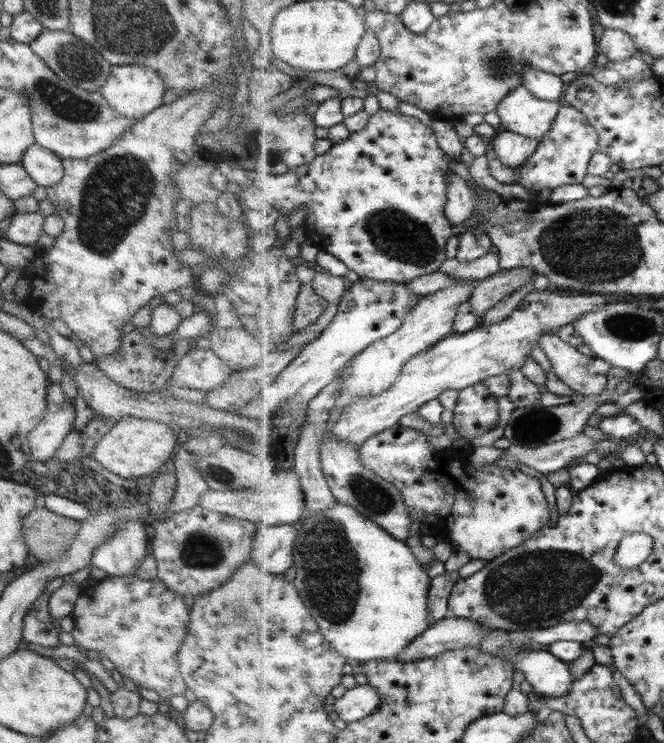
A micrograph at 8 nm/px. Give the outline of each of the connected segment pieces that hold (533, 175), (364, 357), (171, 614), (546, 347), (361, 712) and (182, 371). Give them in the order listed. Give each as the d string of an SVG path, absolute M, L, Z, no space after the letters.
M563 105L556 119L554 128L546 134L536 154L532 156L524 166L516 168L520 169L520 174L518 174L516 182L512 182L512 184L518 183L528 188L528 190L536 190L548 195L553 190L564 185L582 183L586 180L586 176L588 176L592 159L596 156L596 153L600 151L600 141L601 138L597 128L590 122L590 119L585 113L574 106Z
M460 280L459 284L456 284L453 288L440 290L437 294L422 296L419 304L407 315L405 324L403 324L399 332L392 334L385 340L372 344L365 352L362 352L348 365L346 374L344 374L346 382L344 382L344 386L342 386L342 394L340 394L338 402L336 402L338 412L351 406L352 403L358 401L358 399L370 399L370 397L376 397L376 395L388 391L388 389L398 381L400 375L402 375L402 369L404 369L404 365L406 365L408 361L418 357L426 350L431 350L447 337L451 337L455 331L455 323L459 316L460 308L465 303L471 301L479 284L476 280Z
M108 575L95 583L82 585L67 625L80 649L84 648L85 652L96 650L99 654L104 654L121 676L132 680L131 683L137 687L154 690L161 696L161 700L167 701L176 694L184 694L187 689L177 657L182 641L188 634L189 624L189 606L184 603L183 596L170 590L160 579L142 579L136 575Z
M544 334L541 337L541 347L553 364L559 378L573 390L584 394L586 398L598 398L610 387L610 373L614 366L597 356L586 356L578 348L564 342L557 334Z
M369 682L348 690L342 698L335 702L336 711L340 718L350 723L358 723L372 716L382 706L382 695Z
M211 349L189 350L186 356L178 361L168 381L174 382L176 386L206 392L222 386L232 372L233 370L228 368Z

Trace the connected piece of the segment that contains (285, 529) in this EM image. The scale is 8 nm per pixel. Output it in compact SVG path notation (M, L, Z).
M292 524L260 526L254 533L251 560L257 568L288 574L296 562L298 528Z

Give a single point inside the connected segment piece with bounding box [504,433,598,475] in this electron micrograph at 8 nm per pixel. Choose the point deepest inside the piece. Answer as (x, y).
(549, 458)

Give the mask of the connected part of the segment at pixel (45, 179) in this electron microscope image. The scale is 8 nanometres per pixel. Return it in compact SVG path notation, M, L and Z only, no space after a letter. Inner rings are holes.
M36 143L26 149L20 163L37 186L54 186L64 176L63 158Z

